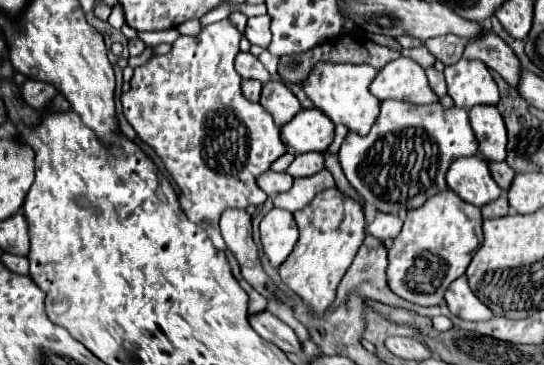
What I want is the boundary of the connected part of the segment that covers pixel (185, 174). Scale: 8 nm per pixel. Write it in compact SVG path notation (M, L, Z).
M230 19L204 27L196 37L180 35L170 53L156 55L146 65L134 69L130 89L120 97L128 123L134 127L136 135L156 151L166 171L176 181L180 189L180 209L192 223L208 233L220 251L226 251L226 243L218 229L220 215L226 209L246 209L264 203L268 195L256 185L256 177L268 171L274 159L286 153L280 139L280 127L274 123L272 115L260 103L248 101L240 91L240 75L234 71L240 39L242 33Z

